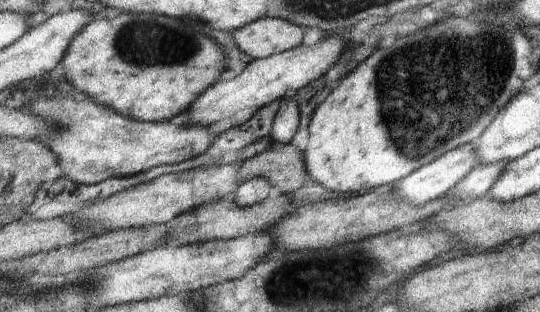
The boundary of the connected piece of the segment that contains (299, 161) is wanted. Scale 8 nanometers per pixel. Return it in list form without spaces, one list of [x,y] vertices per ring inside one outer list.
[[[275,144],[242,163],[239,180],[260,176],[273,183],[278,193],[292,191],[311,183],[312,177],[305,166],[305,155],[294,144]]]

